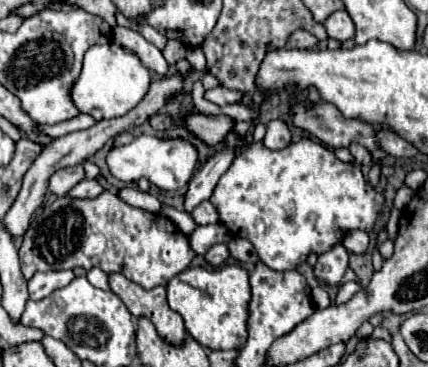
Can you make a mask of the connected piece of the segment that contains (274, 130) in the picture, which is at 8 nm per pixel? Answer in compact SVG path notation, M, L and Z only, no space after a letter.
M271 120L267 124L267 132L265 132L265 138L263 138L263 144L269 148L269 150L281 150L285 148L287 144L291 142L291 134L289 134L289 128L283 120Z

